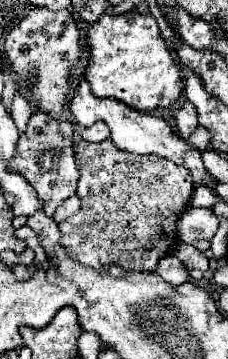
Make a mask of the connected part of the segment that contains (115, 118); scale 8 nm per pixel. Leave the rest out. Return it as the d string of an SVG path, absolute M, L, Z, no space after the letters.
M81 80L77 94L71 100L71 112L73 112L73 118L81 126L91 126L93 122L103 120L111 128L111 140L115 142L115 146L119 150L133 152L133 154L157 154L157 156L165 156L165 158L173 160L179 166L185 166L187 170L191 170L195 186L199 186L201 178L207 174L207 170L201 162L201 152L195 146L191 146L189 142L185 142L183 138L179 138L163 118L131 110L129 106L125 106L123 102L117 102L115 98L97 98L91 94L91 88L85 80Z

